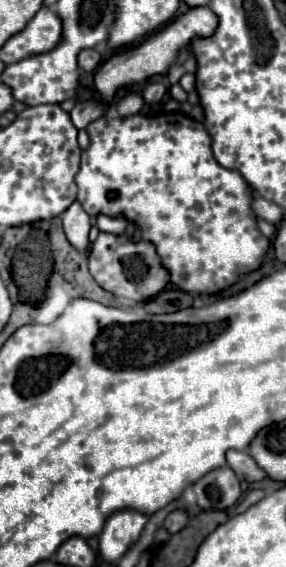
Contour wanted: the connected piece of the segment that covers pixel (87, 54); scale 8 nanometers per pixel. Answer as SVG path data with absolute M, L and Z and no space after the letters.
M82 49L78 53L78 67L84 71L94 71L100 65L100 53L96 49Z

